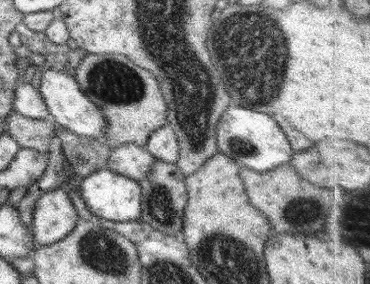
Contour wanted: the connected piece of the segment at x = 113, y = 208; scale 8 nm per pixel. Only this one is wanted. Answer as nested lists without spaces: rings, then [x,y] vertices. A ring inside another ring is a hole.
[[[108,167],[93,172],[74,185],[79,188],[86,207],[94,216],[117,222],[136,221],[141,216],[142,194],[139,182],[128,179]]]

